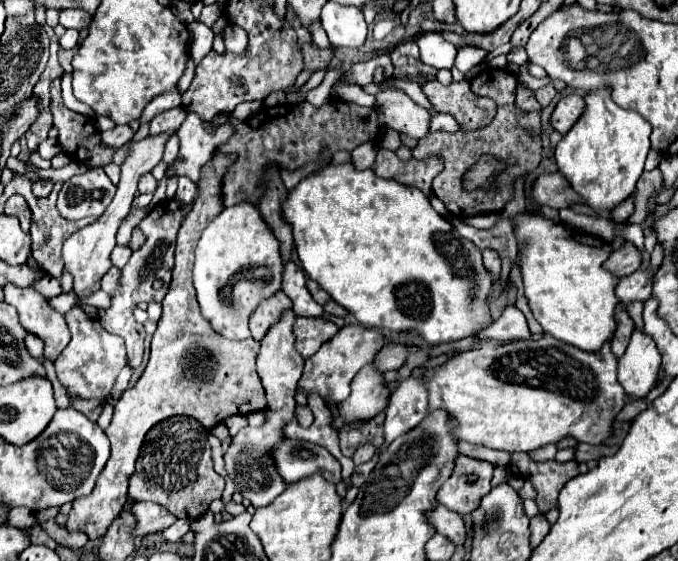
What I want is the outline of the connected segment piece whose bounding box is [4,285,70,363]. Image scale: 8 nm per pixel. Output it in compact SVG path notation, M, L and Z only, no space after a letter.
M6 285L4 299L20 313L22 327L44 341L44 359L54 363L54 359L70 343L70 331L64 315L54 311L50 303L34 289Z

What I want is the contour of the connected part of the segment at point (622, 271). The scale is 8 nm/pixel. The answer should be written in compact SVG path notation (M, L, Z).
M626 241L620 249L616 249L616 251L610 253L610 257L606 259L604 267L608 271L612 271L612 275L616 275L618 279L622 279L626 275L632 275L640 267L640 263L642 263L640 251L632 243Z

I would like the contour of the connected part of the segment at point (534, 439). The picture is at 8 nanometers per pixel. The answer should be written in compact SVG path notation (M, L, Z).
M544 335L538 341L530 339L498 347L484 343L480 349L460 353L440 367L426 371L414 369L414 373L424 373L426 377L426 387L430 391L428 411L448 409L458 439L508 453L534 451L548 443L558 443L564 437L574 437L578 443L600 445L612 437L614 417L626 405L626 391L616 379L616 357L608 343L602 347L602 355L572 349L572 345L552 335Z

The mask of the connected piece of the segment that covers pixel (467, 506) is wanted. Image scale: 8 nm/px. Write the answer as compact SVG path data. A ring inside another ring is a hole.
M460 455L450 479L438 491L438 503L460 515L472 513L480 499L492 489L492 471L494 467L488 461Z

